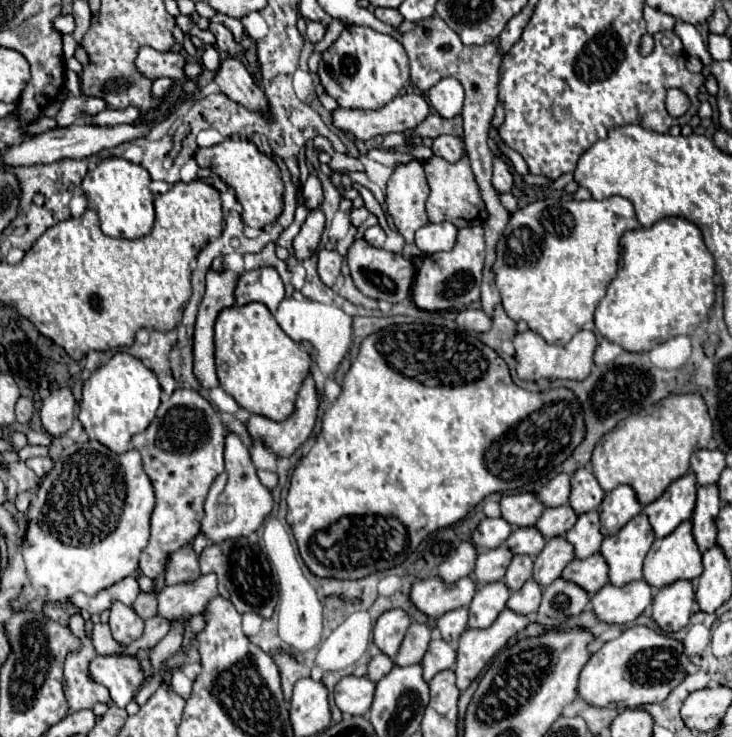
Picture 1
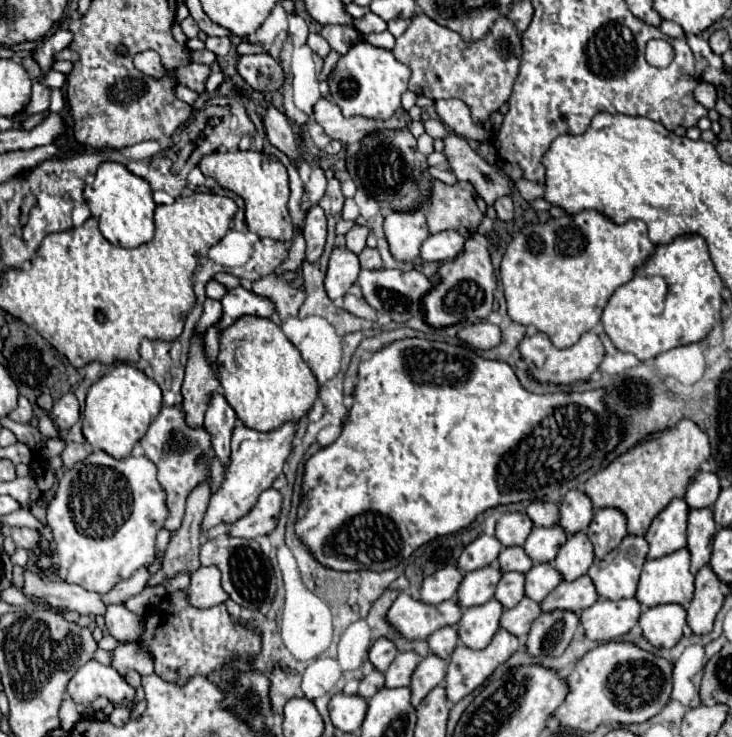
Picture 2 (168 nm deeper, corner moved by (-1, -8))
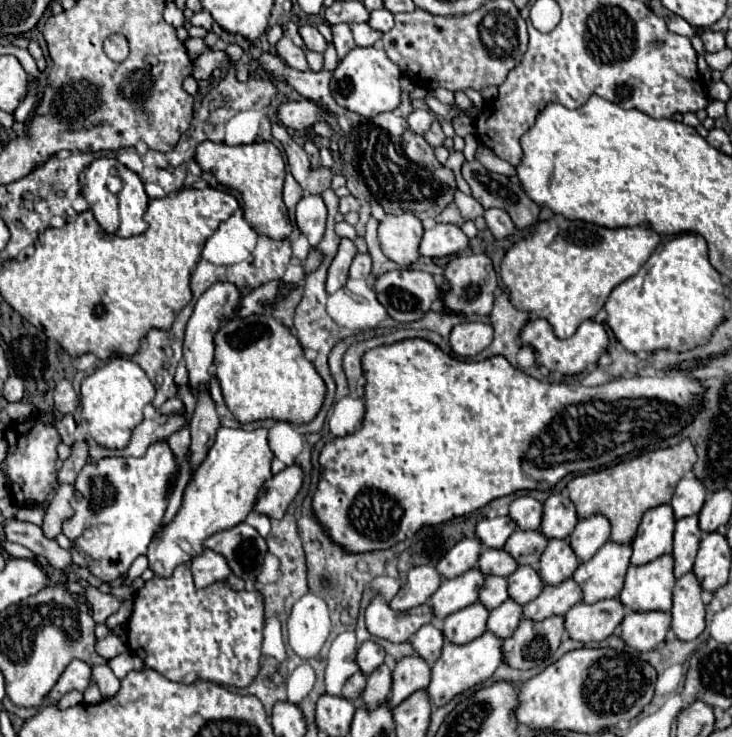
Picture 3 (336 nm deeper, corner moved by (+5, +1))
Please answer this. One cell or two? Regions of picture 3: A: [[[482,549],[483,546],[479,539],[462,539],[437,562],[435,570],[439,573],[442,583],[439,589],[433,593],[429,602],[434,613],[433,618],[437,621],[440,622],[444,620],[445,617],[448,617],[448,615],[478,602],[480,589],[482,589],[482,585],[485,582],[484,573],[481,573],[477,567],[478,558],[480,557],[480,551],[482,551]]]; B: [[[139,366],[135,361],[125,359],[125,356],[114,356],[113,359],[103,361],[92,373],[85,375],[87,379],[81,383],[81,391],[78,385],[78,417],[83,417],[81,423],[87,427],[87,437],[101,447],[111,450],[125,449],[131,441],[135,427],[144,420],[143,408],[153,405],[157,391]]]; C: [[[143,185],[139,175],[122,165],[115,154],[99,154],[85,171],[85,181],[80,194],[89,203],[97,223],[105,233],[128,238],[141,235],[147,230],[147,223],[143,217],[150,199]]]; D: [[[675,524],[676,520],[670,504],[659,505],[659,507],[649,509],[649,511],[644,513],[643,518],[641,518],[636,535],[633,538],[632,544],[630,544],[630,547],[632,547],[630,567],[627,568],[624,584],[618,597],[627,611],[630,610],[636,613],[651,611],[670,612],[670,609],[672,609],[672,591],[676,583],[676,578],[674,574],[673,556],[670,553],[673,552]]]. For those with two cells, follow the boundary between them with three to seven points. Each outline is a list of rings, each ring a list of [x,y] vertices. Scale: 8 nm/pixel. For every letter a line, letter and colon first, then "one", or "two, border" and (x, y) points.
A: two, border (476, 567), (466, 570), (458, 576), (442, 580)
B: one
C: one
D: two, border (669, 554), (663, 554), (644, 564), (630, 565)

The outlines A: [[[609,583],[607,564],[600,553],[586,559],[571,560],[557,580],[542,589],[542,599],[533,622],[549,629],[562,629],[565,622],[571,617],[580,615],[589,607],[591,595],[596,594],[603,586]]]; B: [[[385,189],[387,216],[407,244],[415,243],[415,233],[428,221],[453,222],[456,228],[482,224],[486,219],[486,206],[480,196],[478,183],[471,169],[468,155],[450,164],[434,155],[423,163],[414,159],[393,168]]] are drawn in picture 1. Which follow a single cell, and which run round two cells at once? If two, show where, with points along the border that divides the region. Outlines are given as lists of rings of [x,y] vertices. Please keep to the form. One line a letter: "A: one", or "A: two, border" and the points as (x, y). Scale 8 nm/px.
A: two, border (559, 577), (578, 585), (589, 596)
B: two, border (422, 163), (421, 165), (429, 188), (424, 203), (429, 220)

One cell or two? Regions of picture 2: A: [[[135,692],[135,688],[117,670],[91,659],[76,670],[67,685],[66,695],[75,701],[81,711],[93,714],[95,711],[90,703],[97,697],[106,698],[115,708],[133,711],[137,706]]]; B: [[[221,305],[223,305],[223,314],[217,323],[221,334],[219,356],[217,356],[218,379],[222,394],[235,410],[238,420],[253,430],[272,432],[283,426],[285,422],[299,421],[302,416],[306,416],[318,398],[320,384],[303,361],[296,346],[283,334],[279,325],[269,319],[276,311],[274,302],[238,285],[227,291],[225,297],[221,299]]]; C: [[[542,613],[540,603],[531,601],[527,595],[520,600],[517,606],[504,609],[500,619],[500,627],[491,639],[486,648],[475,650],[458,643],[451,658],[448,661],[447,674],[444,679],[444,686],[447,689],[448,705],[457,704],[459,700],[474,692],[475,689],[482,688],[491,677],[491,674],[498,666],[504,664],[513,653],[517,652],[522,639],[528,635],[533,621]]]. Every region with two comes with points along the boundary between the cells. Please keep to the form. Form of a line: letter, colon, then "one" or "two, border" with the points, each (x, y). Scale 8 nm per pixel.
A: one
B: two, border (268, 318), (245, 314), (220, 330)
C: two, border (499, 627), (510, 631), (521, 639)

